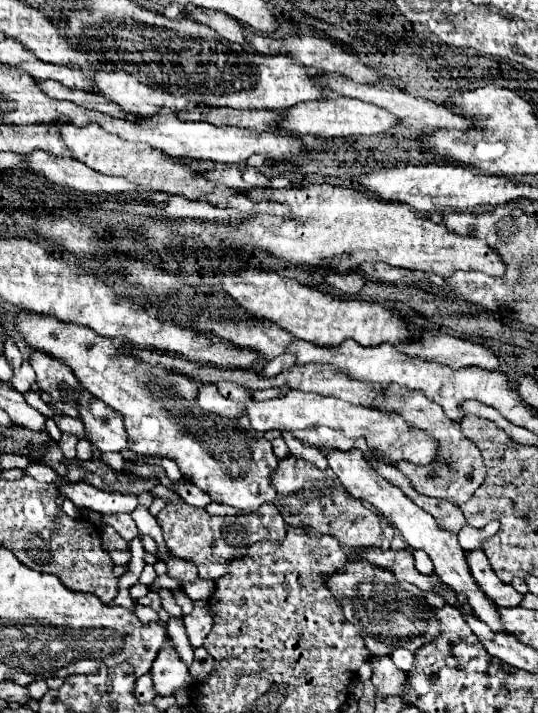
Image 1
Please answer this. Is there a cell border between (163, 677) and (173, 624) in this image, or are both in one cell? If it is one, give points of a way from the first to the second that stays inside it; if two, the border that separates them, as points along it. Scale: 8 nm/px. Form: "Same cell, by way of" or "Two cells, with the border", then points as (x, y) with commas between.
Two cells, with the border (169, 638), (174, 642), (182, 661), (189, 666)

